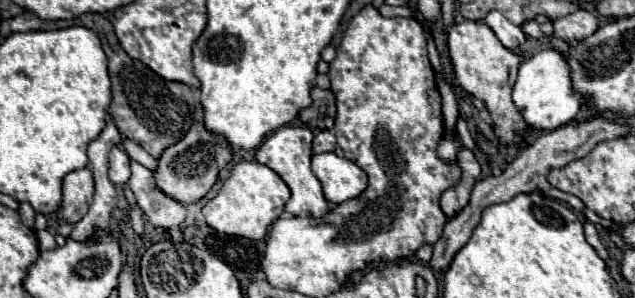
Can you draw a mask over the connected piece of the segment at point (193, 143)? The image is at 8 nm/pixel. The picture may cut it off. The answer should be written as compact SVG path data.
M198 108L194 126L186 132L186 136L180 142L162 152L162 156L158 158L158 166L152 174L156 178L158 190L170 194L170 198L178 198L178 202L182 204L192 204L198 202L212 188L220 168L226 166L230 158L232 158L232 148L226 144L224 138L218 138L204 128L202 110Z

